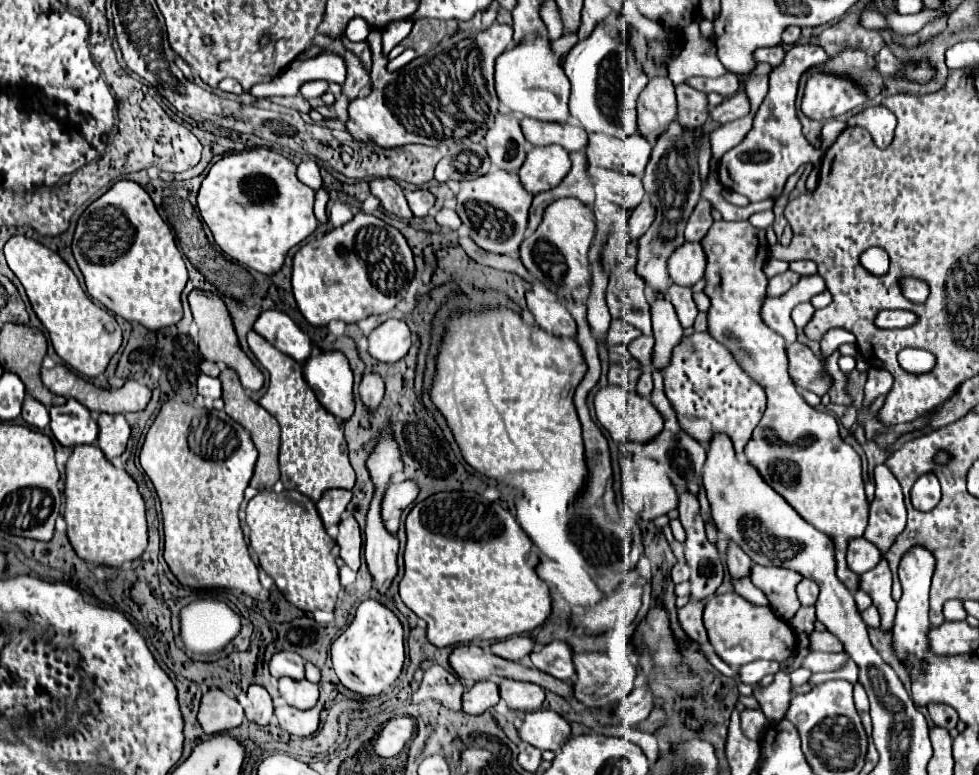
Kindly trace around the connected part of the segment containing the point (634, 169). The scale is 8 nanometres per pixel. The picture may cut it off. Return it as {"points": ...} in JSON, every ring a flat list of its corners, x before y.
{"points":[[639,132,627,138,589,134,587,160,593,166,613,168,625,174,641,176,649,160,649,152,651,152,651,144]]}

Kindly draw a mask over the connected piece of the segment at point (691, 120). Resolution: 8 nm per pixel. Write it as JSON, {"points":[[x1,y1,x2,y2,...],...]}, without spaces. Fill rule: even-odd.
{"points":[[681,82,675,86,675,94,677,94,677,116,681,124,685,124,687,128,695,128,709,118,707,98,703,98,703,94,699,94,695,88]]}

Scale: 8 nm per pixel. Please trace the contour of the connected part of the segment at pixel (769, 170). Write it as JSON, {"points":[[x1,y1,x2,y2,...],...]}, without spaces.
{"points":[[795,44,785,52,785,58,779,66,775,66,769,74,769,92,759,106,753,128,747,132,741,144,731,148,719,160,719,180,733,192,739,192,749,198,749,202,761,202,767,198,777,200,783,192,787,178,805,162,817,166,823,158,821,150,815,150,801,132,801,122,797,118,795,98,797,98,797,84,803,72,813,66,829,62,831,56,821,46,809,44]]}

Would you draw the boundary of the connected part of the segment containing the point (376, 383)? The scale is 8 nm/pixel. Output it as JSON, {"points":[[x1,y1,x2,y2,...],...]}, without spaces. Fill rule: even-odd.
{"points":[[365,372,363,374,363,380,359,384,359,396,361,396,361,402,371,410,375,412,383,400,383,380,381,376,377,374,371,374,371,372]]}

